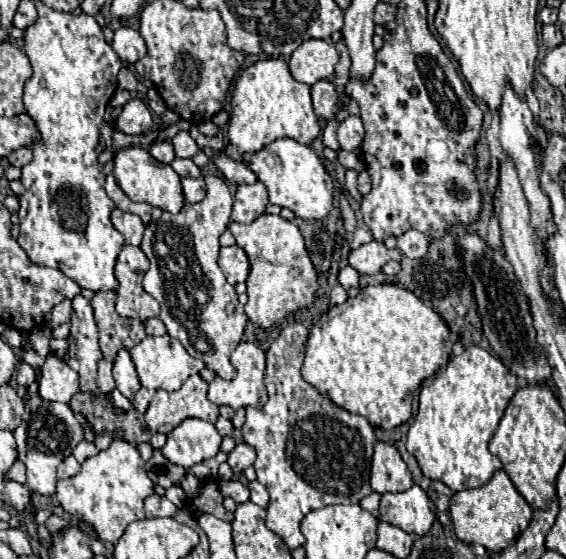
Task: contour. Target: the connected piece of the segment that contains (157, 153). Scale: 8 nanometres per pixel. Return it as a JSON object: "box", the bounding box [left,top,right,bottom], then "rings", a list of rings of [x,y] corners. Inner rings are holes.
{"box":[150,142,174,164],"rings":[[[158,142],[158,144],[152,144],[150,148],[150,154],[162,162],[162,164],[170,164],[174,160],[174,148],[170,142]]]}

